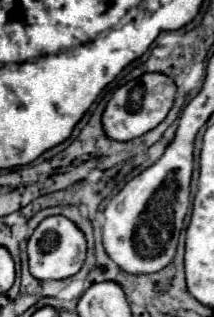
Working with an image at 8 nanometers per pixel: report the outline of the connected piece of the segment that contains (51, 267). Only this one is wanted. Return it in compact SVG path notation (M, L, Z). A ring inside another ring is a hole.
M66 216L44 218L28 240L28 264L30 272L38 280L62 280L74 276L86 258L86 236L84 232Z

